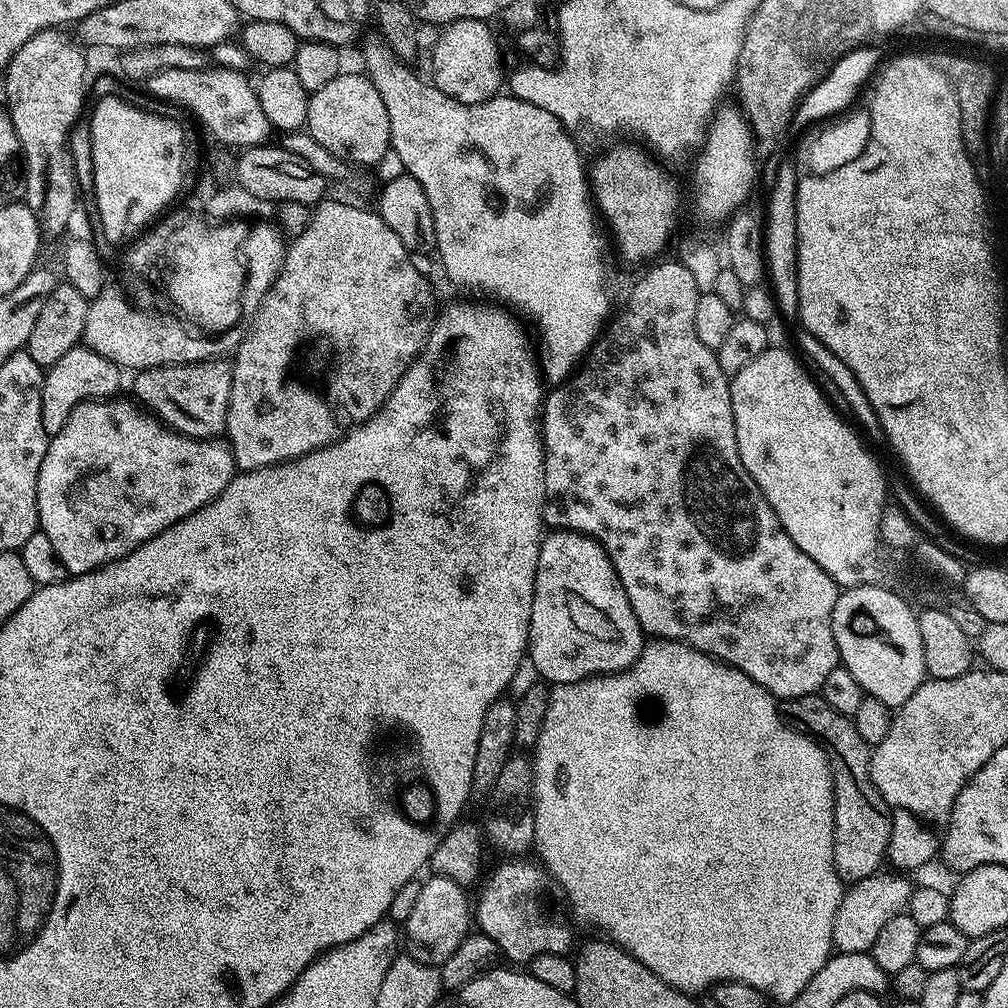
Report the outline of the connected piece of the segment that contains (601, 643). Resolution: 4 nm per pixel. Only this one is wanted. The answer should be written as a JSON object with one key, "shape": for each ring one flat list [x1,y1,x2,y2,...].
{"shape":[[549,531,540,542,526,653,537,667,540,680,552,686,576,684,590,676,621,672,642,654,645,643,646,633,630,606,630,598,626,598,626,590,604,547,582,532]]}

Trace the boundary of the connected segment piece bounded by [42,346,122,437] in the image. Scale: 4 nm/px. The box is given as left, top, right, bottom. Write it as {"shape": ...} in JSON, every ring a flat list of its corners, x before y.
{"shape":[[77,346,70,350,70,354,62,354,58,362,44,374,44,385,42,386,42,426,46,434,52,437,62,430,66,418,78,406,87,400,102,400,117,395,120,388,120,376,122,370,110,358,102,358,94,350,83,346]]}

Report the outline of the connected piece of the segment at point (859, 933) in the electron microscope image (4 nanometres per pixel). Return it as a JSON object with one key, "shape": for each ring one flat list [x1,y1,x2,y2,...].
{"shape":[[881,870,862,882,845,887,844,896,840,899,838,914,834,914,832,943,836,952,871,952,874,938,890,922,892,916,901,915,907,909,908,899,913,885,907,884,900,876,891,876,888,870]]}

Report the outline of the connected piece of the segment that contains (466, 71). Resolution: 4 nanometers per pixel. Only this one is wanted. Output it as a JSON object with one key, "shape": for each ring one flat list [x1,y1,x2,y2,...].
{"shape":[[456,20,443,29,432,48,432,76,436,88,463,104,480,104,501,91,506,71,500,65,496,36,482,20]]}

